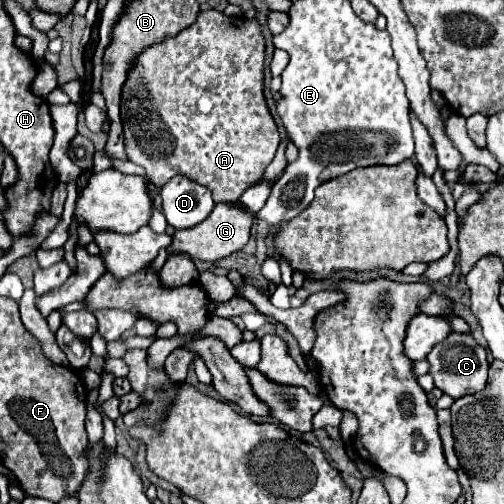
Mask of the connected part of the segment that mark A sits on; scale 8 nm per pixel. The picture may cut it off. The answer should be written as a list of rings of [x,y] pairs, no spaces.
[[[217,10],[199,12],[193,26],[145,50],[129,72],[121,98],[127,158],[143,166],[155,186],[181,174],[207,186],[217,204],[239,200],[245,190],[259,182],[281,142],[263,98],[263,58],[265,40],[259,22],[229,18]]]

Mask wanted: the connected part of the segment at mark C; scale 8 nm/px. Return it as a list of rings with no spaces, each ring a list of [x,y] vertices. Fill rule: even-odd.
[[[451,332],[443,342],[433,346],[433,350],[427,354],[427,362],[429,362],[429,374],[435,380],[435,386],[451,398],[461,398],[465,394],[475,394],[475,392],[485,388],[487,370],[489,370],[487,352],[485,352],[485,348],[481,348],[473,340],[471,334]]]

